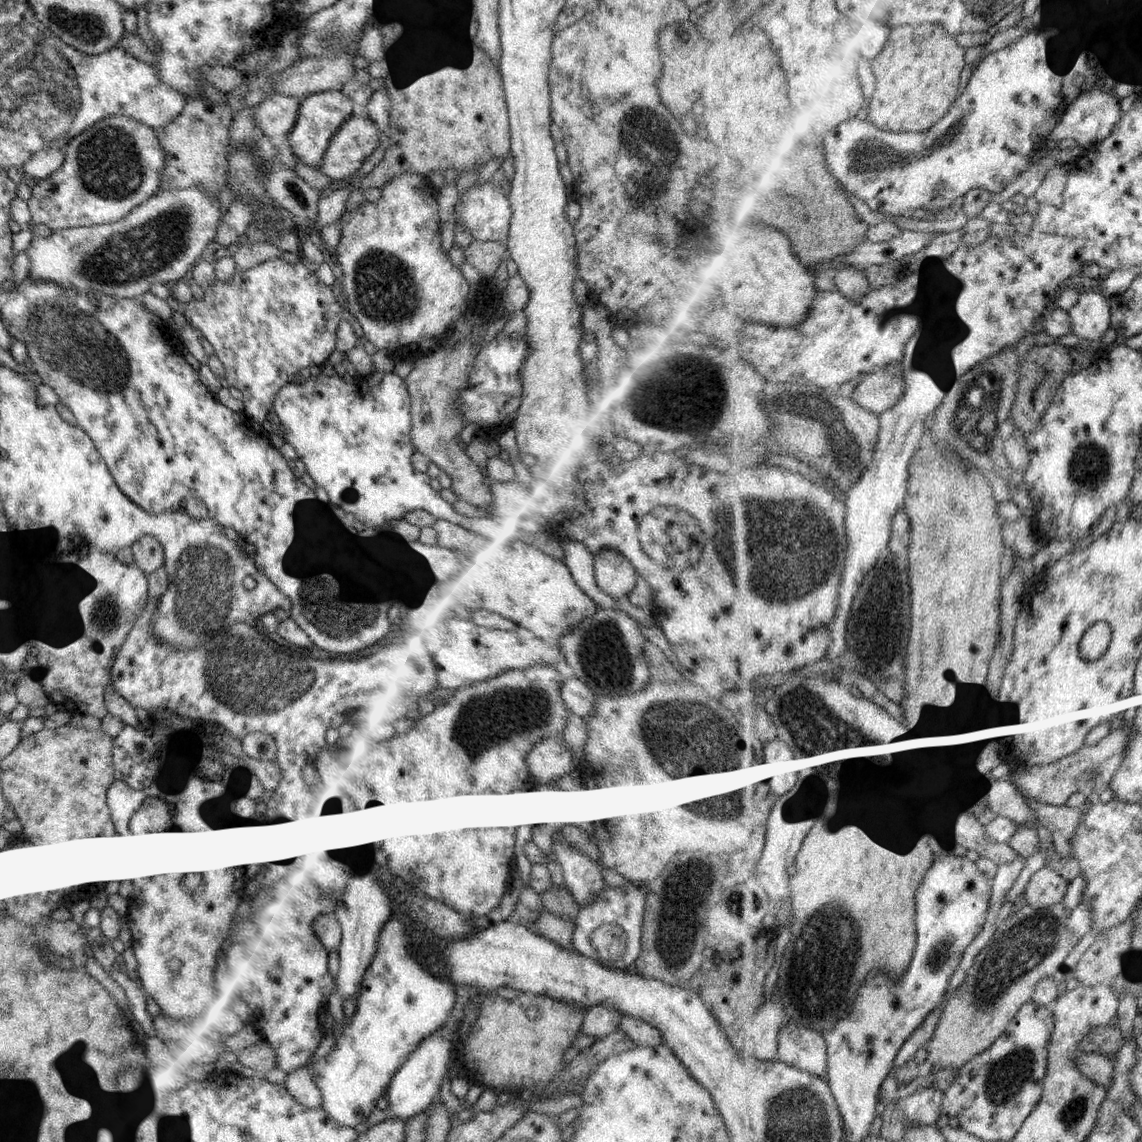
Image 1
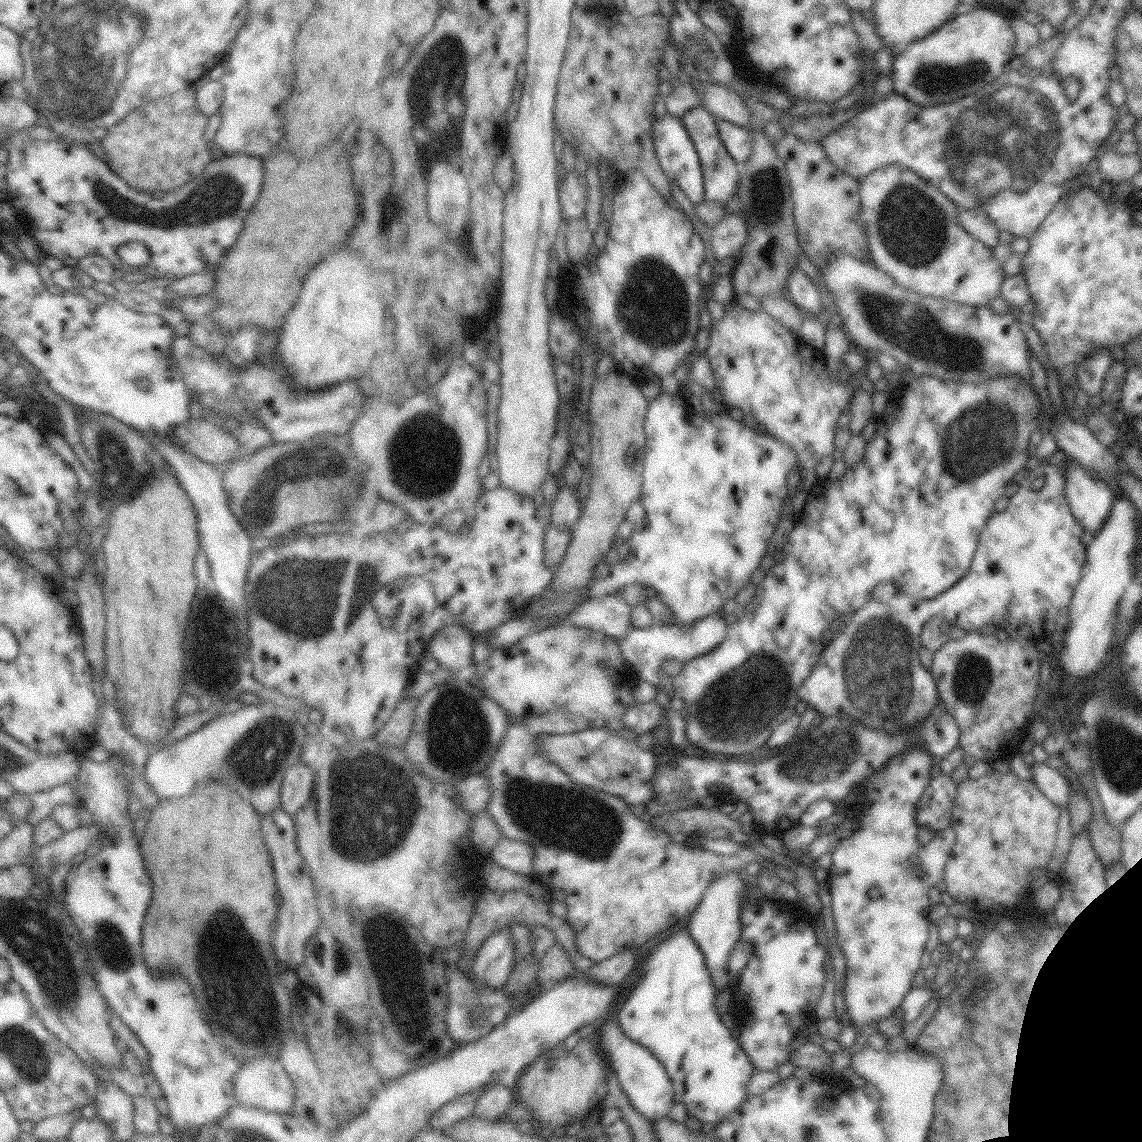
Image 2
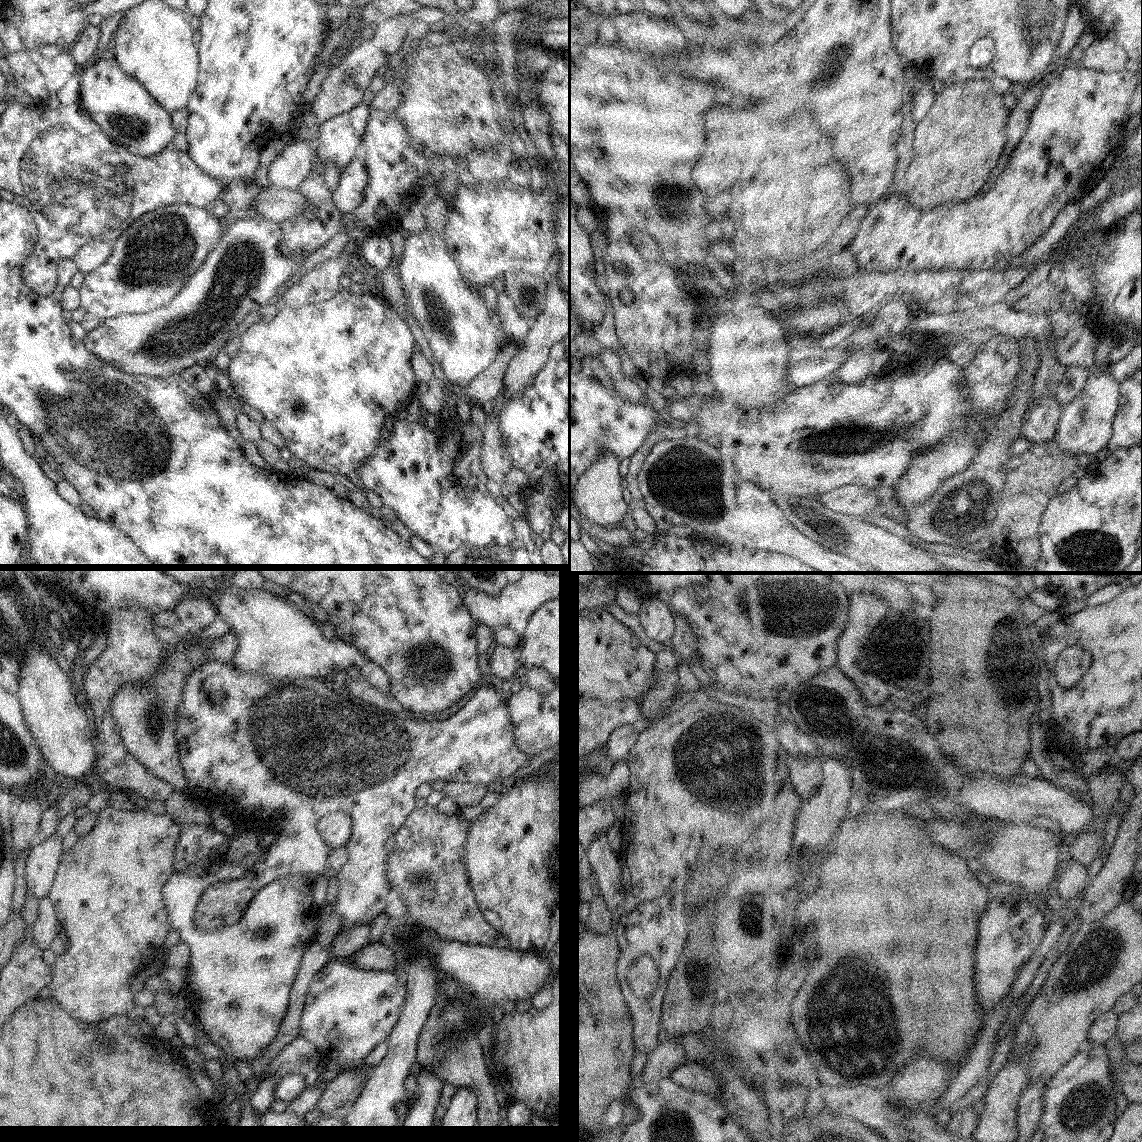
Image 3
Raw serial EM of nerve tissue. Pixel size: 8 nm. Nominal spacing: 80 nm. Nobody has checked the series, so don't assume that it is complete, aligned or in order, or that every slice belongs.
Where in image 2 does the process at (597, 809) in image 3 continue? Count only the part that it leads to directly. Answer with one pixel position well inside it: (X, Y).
(513, 855)

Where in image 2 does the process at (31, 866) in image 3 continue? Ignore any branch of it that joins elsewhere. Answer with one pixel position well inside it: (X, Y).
(1045, 776)

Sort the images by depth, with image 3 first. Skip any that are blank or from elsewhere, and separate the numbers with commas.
3, 1, 2

